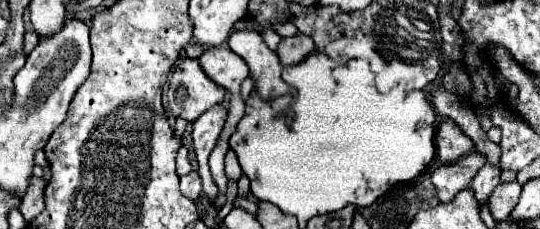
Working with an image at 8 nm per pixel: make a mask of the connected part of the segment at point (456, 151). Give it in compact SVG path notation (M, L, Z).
M443 119L435 135L435 147L437 161L441 165L449 165L467 155L473 149L473 141L459 129L453 119Z

